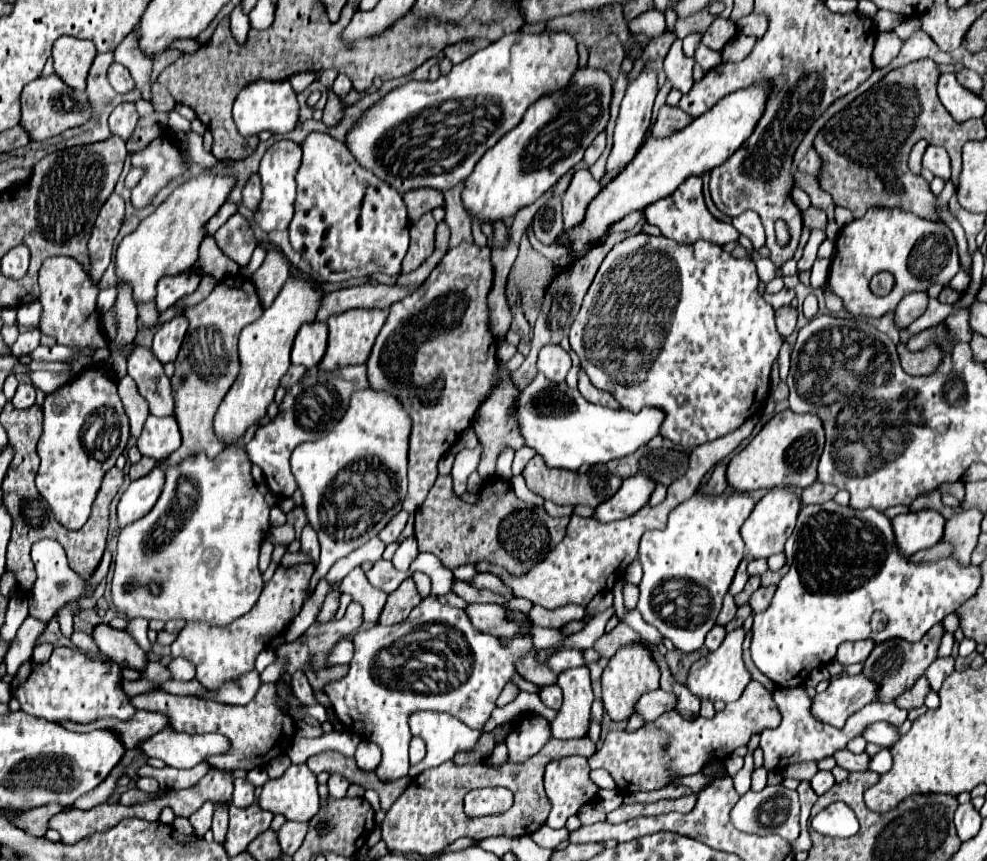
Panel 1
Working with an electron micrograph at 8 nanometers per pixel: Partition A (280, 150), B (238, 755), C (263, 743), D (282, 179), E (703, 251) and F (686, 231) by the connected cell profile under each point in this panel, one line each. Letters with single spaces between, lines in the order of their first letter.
A D
B C
E
F

